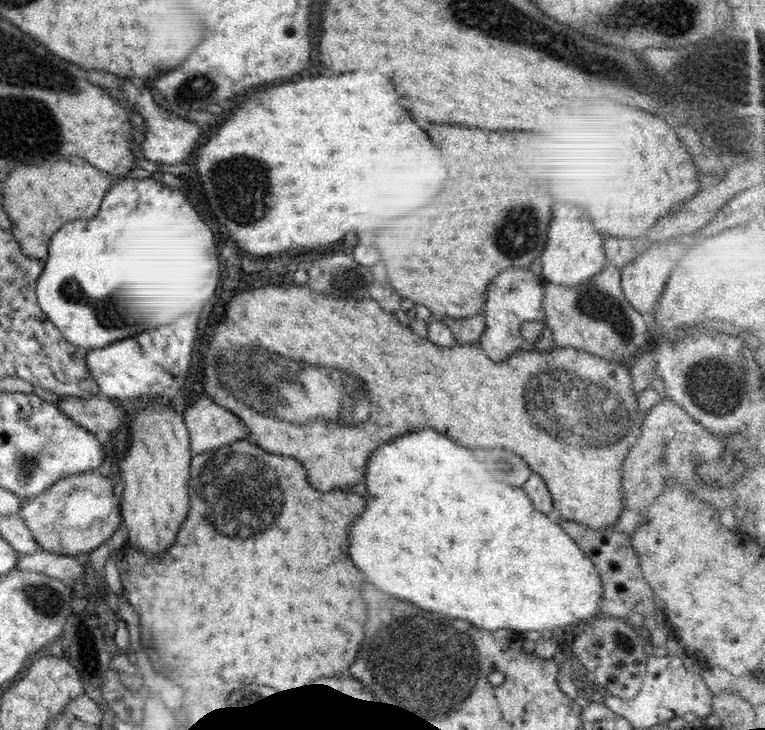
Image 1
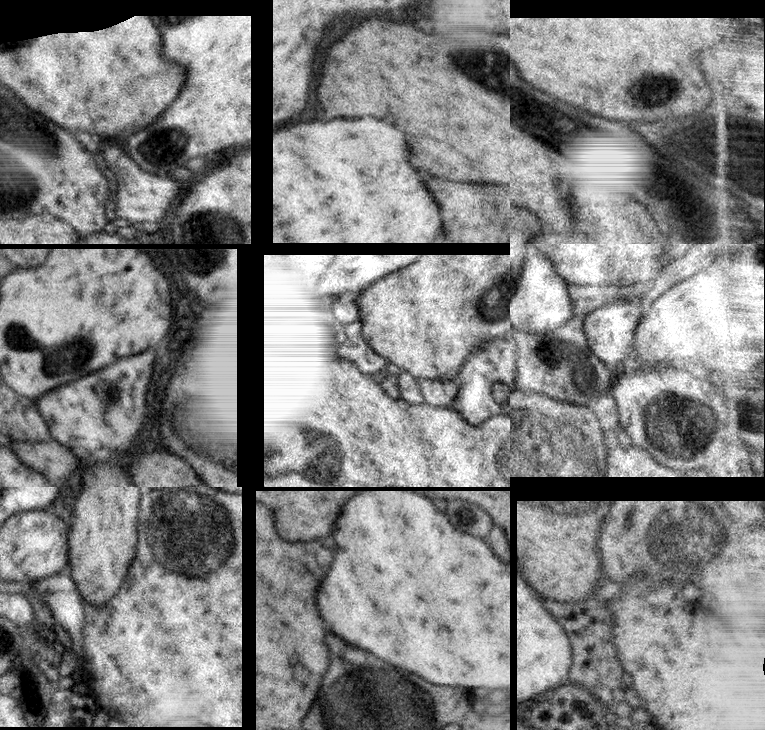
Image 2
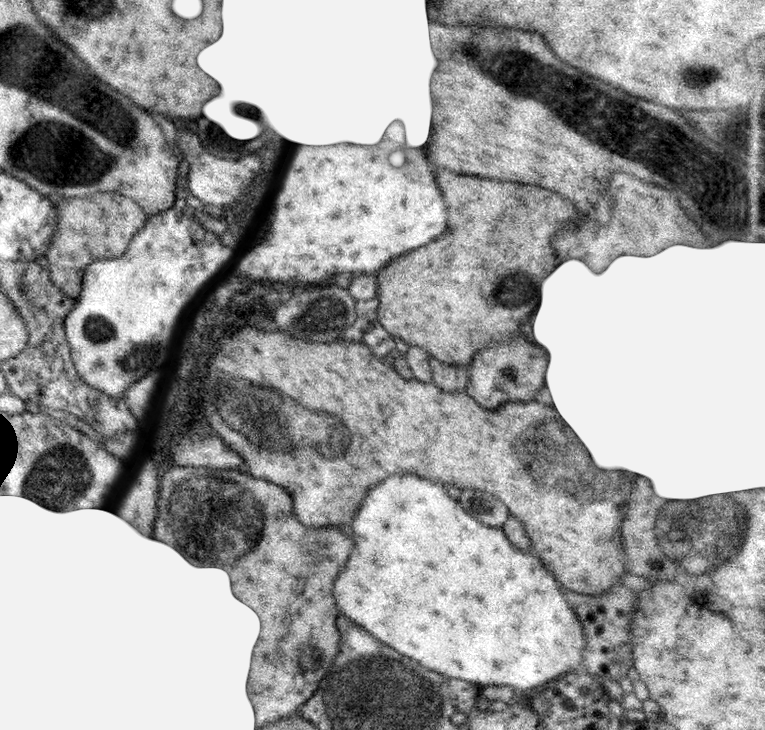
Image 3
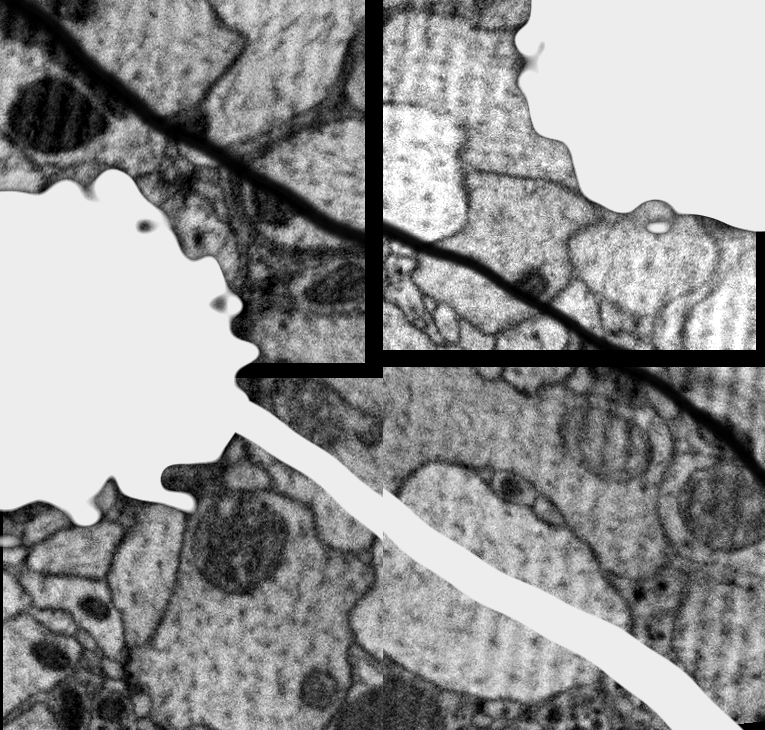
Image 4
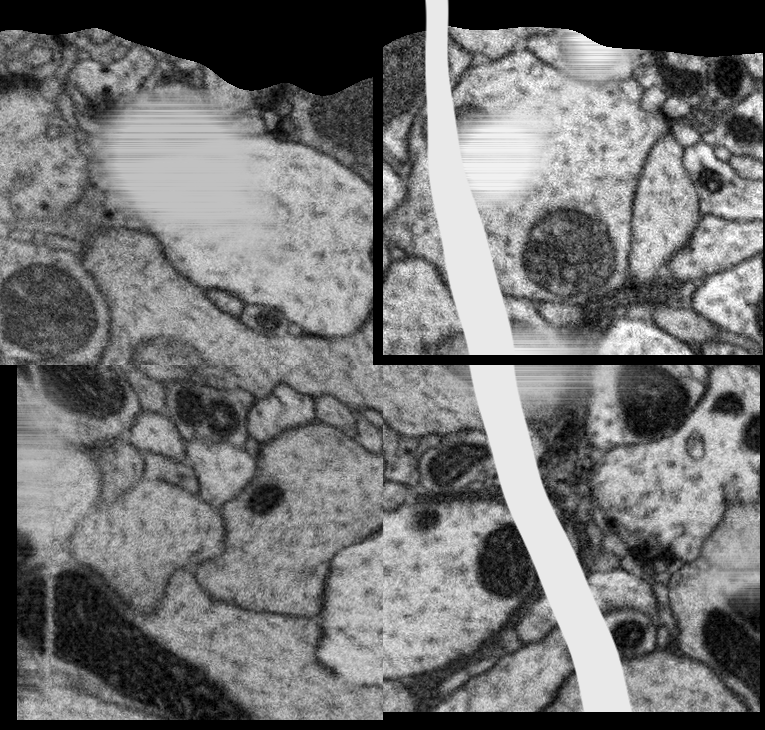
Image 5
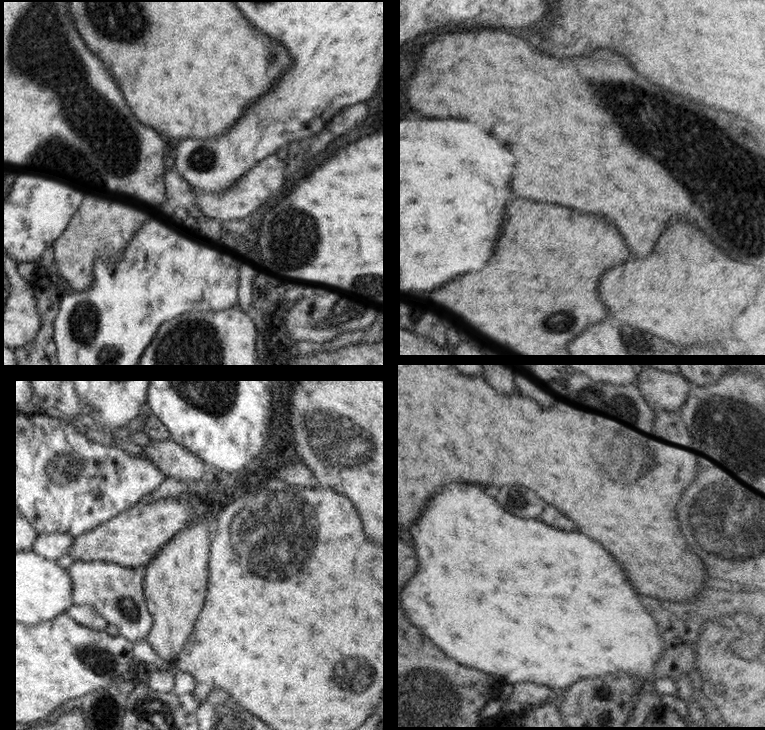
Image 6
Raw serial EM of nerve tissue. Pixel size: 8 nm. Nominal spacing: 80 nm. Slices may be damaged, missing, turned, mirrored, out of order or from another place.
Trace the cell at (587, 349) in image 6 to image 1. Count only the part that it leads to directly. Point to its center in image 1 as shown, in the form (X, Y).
(574, 251)

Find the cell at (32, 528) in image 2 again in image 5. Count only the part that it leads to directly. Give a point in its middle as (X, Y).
(717, 245)

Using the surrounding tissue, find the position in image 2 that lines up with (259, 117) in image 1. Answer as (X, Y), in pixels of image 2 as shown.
(222, 175)

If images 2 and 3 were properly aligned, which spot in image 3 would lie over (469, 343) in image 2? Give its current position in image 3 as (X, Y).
(477, 324)

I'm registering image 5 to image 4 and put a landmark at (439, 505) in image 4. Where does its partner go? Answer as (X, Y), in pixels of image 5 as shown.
(341, 299)

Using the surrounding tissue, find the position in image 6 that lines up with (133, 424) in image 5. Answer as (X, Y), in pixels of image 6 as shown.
(684, 393)

